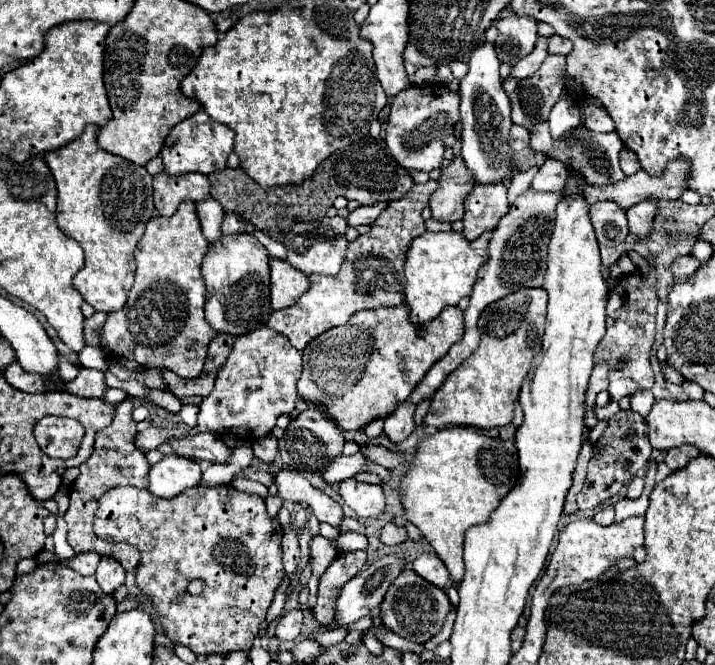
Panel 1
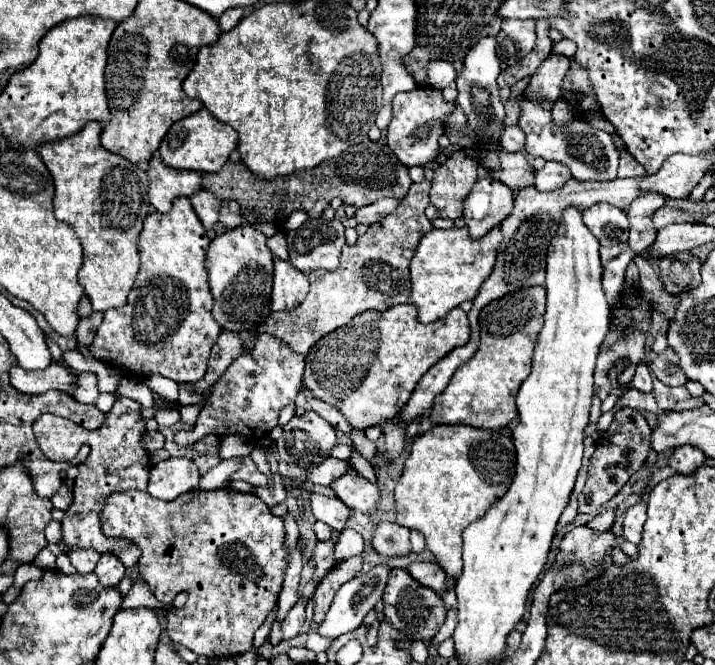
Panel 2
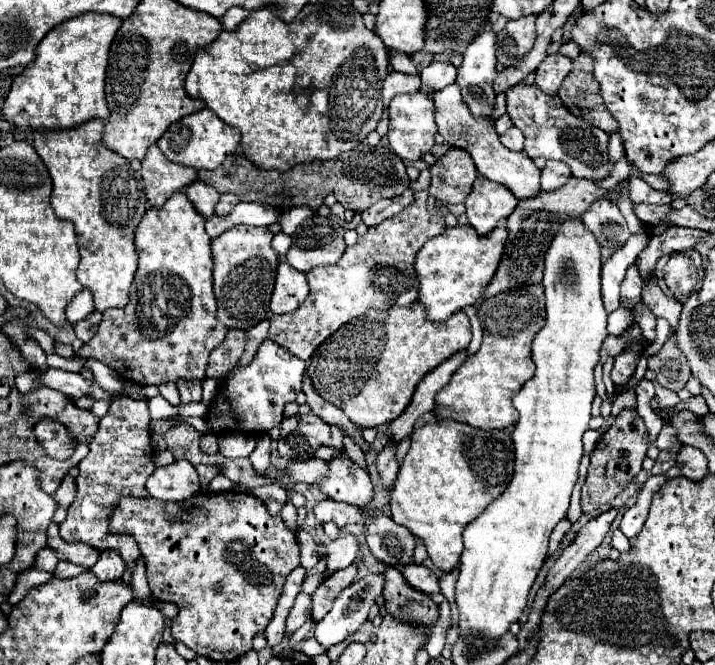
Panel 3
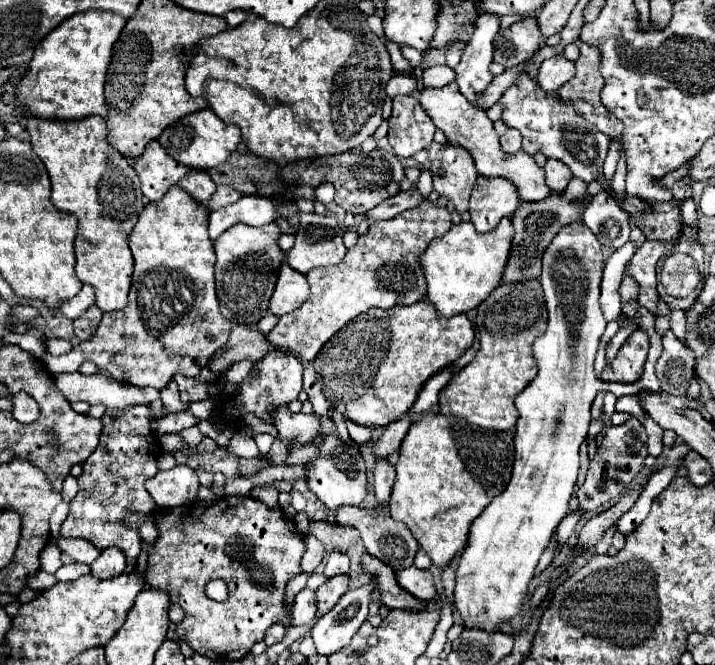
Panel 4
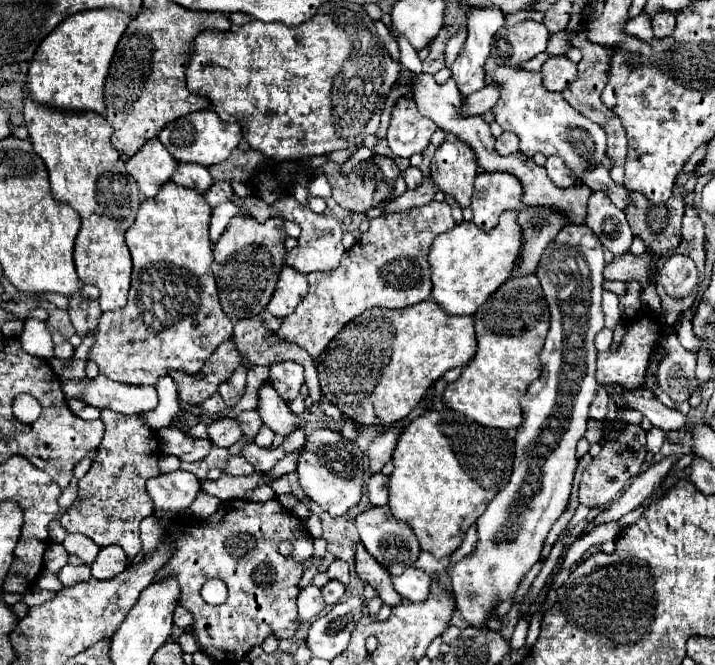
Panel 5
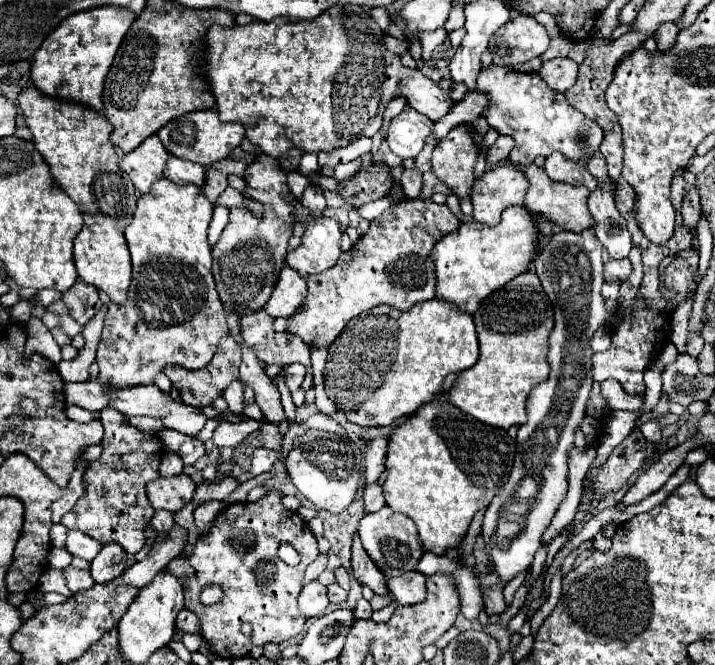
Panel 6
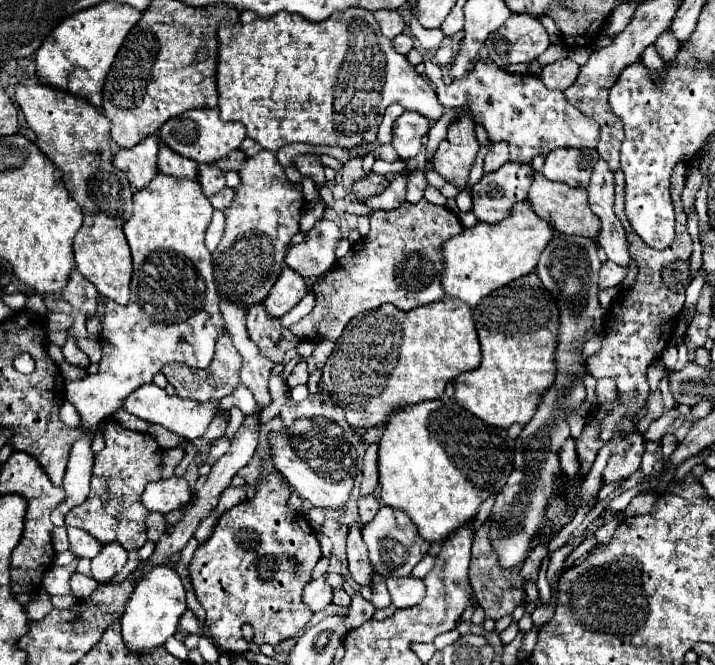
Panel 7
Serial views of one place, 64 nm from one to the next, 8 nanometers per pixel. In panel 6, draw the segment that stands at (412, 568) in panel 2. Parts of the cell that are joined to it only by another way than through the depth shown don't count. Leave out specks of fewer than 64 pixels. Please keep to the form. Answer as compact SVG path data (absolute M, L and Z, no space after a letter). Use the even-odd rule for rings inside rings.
M408 572L398 578L388 578L388 590L392 598L402 606L424 602L426 598L426 576L420 572Z

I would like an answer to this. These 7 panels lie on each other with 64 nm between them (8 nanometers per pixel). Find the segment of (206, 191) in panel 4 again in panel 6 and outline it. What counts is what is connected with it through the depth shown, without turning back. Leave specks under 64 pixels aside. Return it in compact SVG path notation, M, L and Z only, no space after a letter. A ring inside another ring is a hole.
M176 156L168 158L168 166L164 168L164 176L176 184L196 184L202 186L204 184L204 174L206 168L194 162L186 162L180 160Z

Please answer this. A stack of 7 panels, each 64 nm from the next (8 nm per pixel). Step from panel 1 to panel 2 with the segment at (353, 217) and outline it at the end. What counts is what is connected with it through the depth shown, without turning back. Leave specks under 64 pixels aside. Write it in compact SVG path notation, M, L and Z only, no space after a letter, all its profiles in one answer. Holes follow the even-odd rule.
M380 198L380 202L374 202L374 204L368 204L364 208L358 208L356 210L356 220L360 224L376 224L380 222L380 218L392 214L392 210L396 210L400 206L402 200L396 200L396 198Z

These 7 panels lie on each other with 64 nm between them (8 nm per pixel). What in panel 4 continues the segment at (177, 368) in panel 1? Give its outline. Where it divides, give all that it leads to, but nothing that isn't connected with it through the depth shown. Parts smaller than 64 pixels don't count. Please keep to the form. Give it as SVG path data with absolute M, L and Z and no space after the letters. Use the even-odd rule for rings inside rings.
M172 186L160 202L148 202L134 224L128 244L134 256L134 276L130 288L130 300L124 310L106 312L92 340L80 342L62 356L44 354L42 362L50 373L76 372L85 360L92 360L100 370L106 370L112 378L134 386L166 386L174 374L198 376L208 358L228 342L232 324L220 314L216 286L214 286L214 248L208 236L208 214L206 206L200 206L190 194Z

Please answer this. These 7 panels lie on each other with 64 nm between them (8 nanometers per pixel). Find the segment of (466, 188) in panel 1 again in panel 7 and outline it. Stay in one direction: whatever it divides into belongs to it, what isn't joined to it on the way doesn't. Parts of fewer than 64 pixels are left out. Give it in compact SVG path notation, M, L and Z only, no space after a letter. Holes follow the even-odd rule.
M462 114L450 128L446 138L440 142L432 166L440 172L450 184L460 190L468 184L470 166L478 154L478 140L474 134L474 118L472 114Z

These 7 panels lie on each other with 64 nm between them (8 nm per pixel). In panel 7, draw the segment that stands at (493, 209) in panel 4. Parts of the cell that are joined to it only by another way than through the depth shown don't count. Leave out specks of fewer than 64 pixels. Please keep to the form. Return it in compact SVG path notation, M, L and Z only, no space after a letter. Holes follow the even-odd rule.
M508 162L496 172L484 174L470 192L476 218L488 224L504 220L516 202L526 200L532 176L534 170L528 162Z

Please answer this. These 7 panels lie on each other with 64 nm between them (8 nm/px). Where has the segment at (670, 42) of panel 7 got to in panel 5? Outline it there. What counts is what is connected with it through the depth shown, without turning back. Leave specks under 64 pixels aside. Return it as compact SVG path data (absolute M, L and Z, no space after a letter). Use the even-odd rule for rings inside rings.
M660 12L652 20L652 30L656 38L666 38L676 28L676 18L670 12Z

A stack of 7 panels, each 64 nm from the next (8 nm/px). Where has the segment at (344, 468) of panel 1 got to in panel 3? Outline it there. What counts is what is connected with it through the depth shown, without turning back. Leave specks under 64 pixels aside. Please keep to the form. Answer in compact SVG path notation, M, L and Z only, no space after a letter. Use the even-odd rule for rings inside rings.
M310 458L306 462L290 462L282 474L288 476L292 482L306 482L312 484L318 478L324 478L328 472L328 464L318 458Z

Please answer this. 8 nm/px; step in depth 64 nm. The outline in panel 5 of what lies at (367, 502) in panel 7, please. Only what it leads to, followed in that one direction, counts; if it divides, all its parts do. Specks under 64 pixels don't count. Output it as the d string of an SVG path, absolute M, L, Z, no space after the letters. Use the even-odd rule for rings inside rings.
M384 474L370 476L366 488L368 488L368 500L370 500L372 506L382 506L382 504L388 502L388 488L386 488L386 484L388 484L388 476L384 476Z

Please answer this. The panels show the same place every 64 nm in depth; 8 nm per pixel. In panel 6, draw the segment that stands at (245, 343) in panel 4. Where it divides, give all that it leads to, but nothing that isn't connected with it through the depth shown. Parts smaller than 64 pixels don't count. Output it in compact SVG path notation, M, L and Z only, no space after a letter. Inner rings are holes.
M256 310L242 318L242 336L262 362L278 366L300 362L310 366L308 346L288 332L276 332L274 318L270 318L266 310Z

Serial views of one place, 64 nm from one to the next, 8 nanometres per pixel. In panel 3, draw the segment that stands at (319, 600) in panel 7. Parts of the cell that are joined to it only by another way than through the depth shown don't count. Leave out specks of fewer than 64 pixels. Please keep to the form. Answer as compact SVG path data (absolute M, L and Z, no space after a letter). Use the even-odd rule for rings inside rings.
M300 592L296 596L294 608L292 608L292 612L290 612L288 620L286 620L286 632L288 634L296 632L302 624L306 624L310 620L310 616L312 616L312 598L310 598L310 594Z

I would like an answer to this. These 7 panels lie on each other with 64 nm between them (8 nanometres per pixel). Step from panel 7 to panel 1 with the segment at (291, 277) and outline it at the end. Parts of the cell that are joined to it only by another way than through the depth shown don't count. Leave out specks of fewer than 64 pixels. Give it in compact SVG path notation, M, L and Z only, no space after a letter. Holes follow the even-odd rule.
M270 258L270 302L274 310L294 306L300 296L308 290L310 282L300 270L292 268L286 260Z

